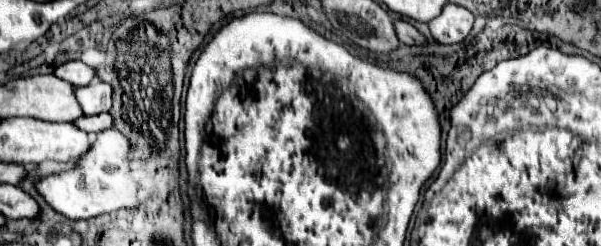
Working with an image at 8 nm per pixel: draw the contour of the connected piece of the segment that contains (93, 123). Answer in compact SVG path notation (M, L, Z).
M97 114L97 116L83 116L79 120L75 120L75 126L81 126L81 130L89 132L89 134L99 134L101 130L113 128L113 116L111 114Z

